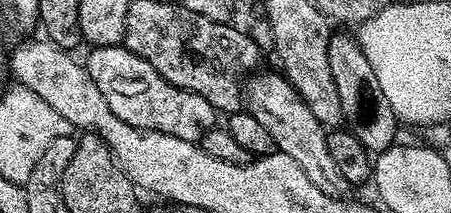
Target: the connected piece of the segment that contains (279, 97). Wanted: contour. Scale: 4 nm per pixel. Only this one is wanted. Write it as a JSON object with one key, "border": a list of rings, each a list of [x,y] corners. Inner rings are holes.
{"border":[[[250,74],[243,87],[243,103],[249,114],[263,124],[267,133],[271,133],[276,150],[291,157],[291,161],[295,161],[295,165],[299,165],[299,169],[303,169],[303,173],[307,173],[307,177],[315,181],[315,185],[337,193],[340,187],[346,186],[346,182],[339,169],[335,169],[331,153],[327,153],[326,128],[322,127],[319,121],[315,121],[315,113],[307,109],[301,95],[290,85],[284,74],[261,74]]]}

